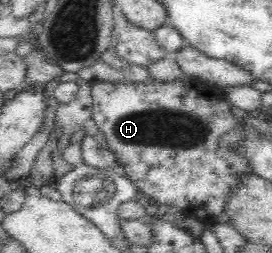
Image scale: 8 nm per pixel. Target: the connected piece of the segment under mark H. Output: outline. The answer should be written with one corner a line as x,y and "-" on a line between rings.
183,74
179,82
154,82
148,78
142,83
131,83
127,78
118,83
95,81
90,86
93,98
91,119
105,135
107,148
116,158
118,170
135,186
149,205
167,204
187,216
195,216
206,223
215,221
223,212
226,196
238,178
253,173
242,154
220,148
220,138
240,126
230,112
231,105
224,100
220,87

